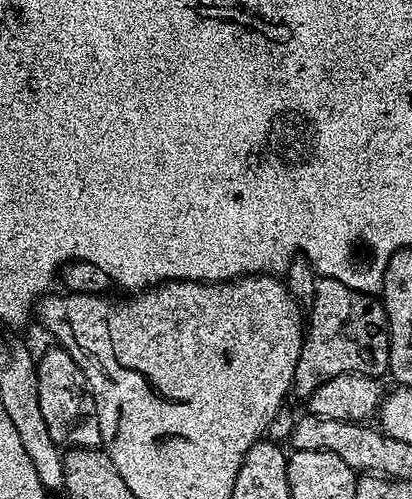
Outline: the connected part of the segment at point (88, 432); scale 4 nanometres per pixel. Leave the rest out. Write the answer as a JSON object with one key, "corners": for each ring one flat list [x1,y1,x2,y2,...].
{"corners":[[51,344,42,355,37,355,36,367,41,415,48,424,48,433,52,440,62,448,101,447,102,433,96,416,96,404,80,364,76,364,76,360,72,360,70,353,62,346]]}

